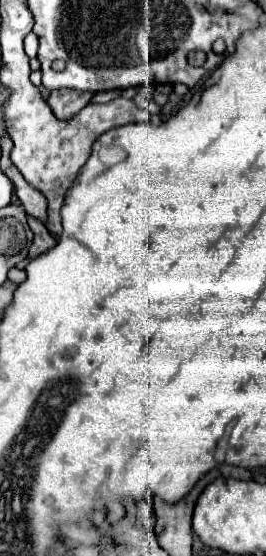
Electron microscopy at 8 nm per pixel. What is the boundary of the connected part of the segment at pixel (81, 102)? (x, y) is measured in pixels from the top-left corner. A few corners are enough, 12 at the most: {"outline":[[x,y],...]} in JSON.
{"outline":[[51,91],[47,103],[67,121],[91,101],[89,91]]}

